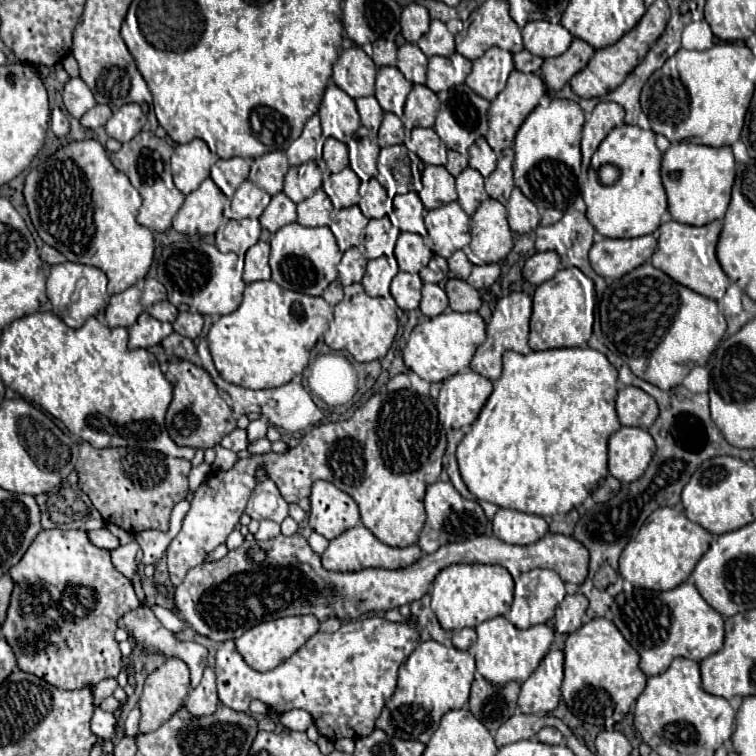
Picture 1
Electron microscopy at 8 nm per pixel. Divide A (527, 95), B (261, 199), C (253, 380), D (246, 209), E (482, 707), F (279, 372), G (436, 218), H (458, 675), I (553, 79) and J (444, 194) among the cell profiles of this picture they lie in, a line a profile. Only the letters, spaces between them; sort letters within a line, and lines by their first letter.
A
B D
C F
E
G
H
I
J

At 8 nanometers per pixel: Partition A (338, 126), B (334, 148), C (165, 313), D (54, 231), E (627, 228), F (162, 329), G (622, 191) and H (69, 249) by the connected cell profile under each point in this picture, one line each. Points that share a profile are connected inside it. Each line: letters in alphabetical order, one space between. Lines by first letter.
A
B
C
D H
E G
F

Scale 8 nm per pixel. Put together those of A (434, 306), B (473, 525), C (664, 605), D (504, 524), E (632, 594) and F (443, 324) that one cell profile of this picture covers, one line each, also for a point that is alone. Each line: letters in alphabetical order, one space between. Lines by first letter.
A
B
C E
D
F

